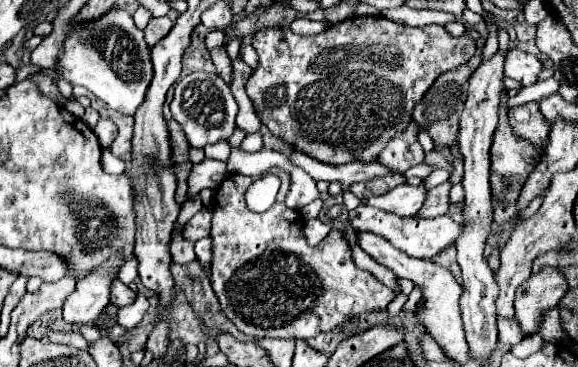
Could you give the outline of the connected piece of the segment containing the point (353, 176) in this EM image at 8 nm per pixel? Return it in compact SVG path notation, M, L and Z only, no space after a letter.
M293 149L293 153L287 155L289 161L303 169L307 175L311 175L315 181L323 179L323 181L341 181L345 187L357 183L357 181L367 181L379 175L387 175L387 171L383 171L379 167L379 163L361 163L361 161L351 161L345 165L327 165L327 163L319 163L315 159L307 159L307 155L303 155L301 151Z

